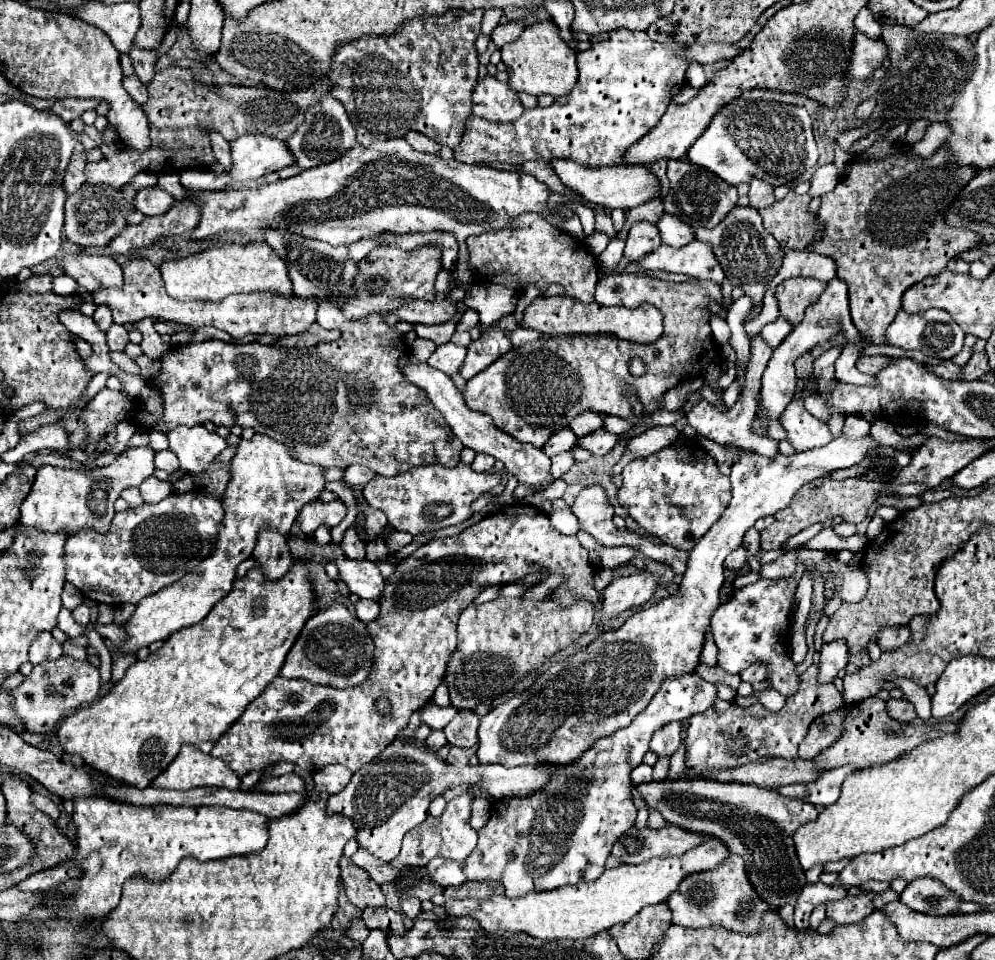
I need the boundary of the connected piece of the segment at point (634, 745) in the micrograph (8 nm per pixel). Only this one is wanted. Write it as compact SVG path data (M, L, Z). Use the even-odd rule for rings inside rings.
M696 672L678 676L678 678L666 678L662 682L658 694L650 700L650 706L634 718L634 722L628 728L622 728L614 732L612 736L606 736L598 740L590 750L584 752L584 756L570 764L568 770L558 774L552 784L548 784L544 790L526 796L526 798L506 798L496 800L492 804L492 818L488 824L478 832L478 846L474 852L462 860L452 862L444 858L434 858L426 864L426 870L430 872L430 878L440 886L460 886L468 880L498 880L504 884L508 896L522 896L532 890L554 890L566 884L578 884L582 880L596 880L604 872L604 862L610 856L610 848L614 844L614 838L622 836L628 828L634 826L636 808L632 804L630 796L630 770L638 766L648 752L648 744L652 738L652 732L658 726L664 726L672 720L684 720L694 714L700 714L708 710L718 698L716 686L706 682Z

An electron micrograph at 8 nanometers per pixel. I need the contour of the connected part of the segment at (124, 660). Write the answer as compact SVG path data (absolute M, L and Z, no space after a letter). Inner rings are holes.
M120 656L120 658L114 662L114 666L112 666L112 680L118 682L118 680L124 676L126 668L128 668L134 660L136 660L134 656Z

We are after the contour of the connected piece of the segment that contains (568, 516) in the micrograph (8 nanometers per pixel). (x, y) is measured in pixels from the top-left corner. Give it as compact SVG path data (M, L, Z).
M570 508L555 510L552 514L548 514L552 520L552 526L562 532L562 534L576 534L580 530L578 520L574 518L574 514L570 512Z

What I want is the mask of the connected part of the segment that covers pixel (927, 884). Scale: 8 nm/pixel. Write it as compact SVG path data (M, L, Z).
M916 878L914 882L910 882L900 894L900 902L916 912L932 916L954 914L962 904L962 900L958 900L958 894L946 890L946 886L934 882L934 878Z

